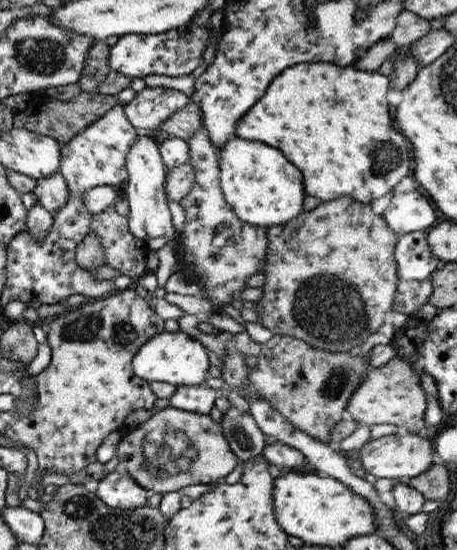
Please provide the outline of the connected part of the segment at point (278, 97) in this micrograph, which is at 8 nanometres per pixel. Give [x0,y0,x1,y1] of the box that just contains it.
[233,62,413,204]

